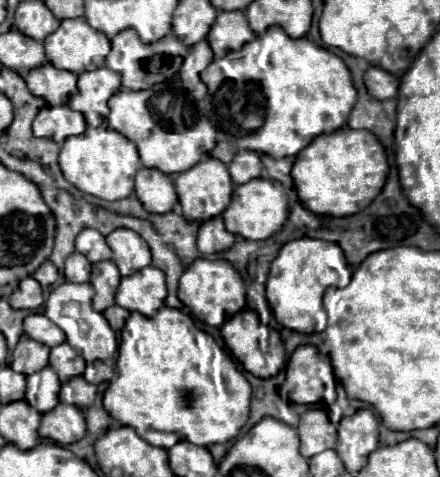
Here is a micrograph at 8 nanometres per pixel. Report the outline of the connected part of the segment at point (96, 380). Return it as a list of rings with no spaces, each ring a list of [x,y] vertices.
[[[97,360],[97,362],[87,364],[87,368],[85,368],[85,372],[83,372],[83,378],[85,378],[87,382],[91,382],[91,384],[101,384],[101,382],[113,378],[113,368],[111,368],[107,362]]]

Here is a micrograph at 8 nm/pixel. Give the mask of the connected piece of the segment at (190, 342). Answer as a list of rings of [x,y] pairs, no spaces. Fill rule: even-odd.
[[[169,306],[159,308],[159,312],[151,318],[131,312],[121,330],[117,378],[109,382],[103,396],[103,406],[111,418],[123,426],[135,428],[143,440],[165,450],[175,446],[179,440],[187,440],[197,446],[211,446],[217,442],[229,442],[239,434],[249,416],[249,400],[251,384],[247,378],[216,341],[195,326],[191,316]]]

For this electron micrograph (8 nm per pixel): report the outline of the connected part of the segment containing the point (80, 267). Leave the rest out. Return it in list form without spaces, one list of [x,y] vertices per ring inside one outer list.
[[[73,252],[65,260],[65,278],[69,282],[89,282],[89,274],[91,274],[91,262],[83,254]]]

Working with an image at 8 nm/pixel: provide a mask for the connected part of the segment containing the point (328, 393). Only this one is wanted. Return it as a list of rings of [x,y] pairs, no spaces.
[[[311,344],[295,348],[287,361],[286,377],[279,387],[279,395],[296,404],[333,404],[335,376],[327,356]]]

